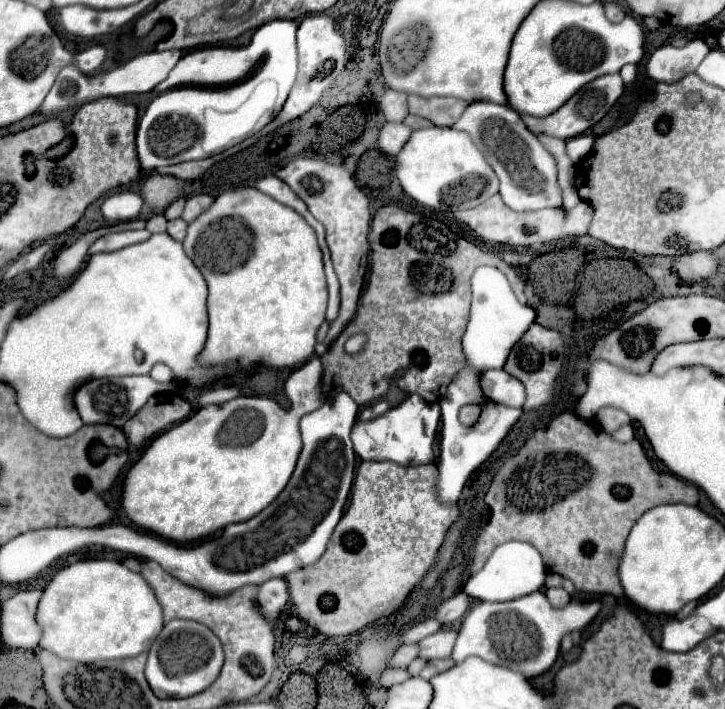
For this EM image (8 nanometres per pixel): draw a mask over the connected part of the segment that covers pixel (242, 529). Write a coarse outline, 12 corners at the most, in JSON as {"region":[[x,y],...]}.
{"region":[[356,408],[300,426],[268,508],[154,562],[212,596],[314,564],[354,480]]}

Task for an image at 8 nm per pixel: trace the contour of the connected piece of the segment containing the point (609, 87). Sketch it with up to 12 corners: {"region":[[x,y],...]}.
{"region":[[594,78],[556,114],[520,118],[532,134],[568,140],[590,130],[624,92]]}

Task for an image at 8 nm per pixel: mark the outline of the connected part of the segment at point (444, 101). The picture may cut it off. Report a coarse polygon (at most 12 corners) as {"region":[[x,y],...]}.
{"region":[[408,96],[410,114],[434,126],[454,124],[466,110],[458,98]]}

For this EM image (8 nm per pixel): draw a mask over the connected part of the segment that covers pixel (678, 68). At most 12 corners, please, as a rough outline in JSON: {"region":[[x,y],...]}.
{"region":[[702,38],[662,46],[644,66],[648,78],[674,82],[694,72],[708,52]]}

